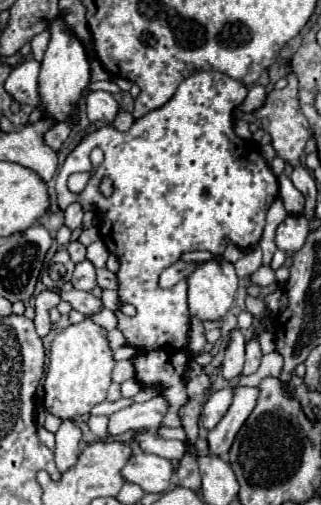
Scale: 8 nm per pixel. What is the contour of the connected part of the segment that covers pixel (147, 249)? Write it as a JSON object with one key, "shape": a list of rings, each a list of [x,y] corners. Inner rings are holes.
{"shape":[[[198,71],[192,77],[184,79],[176,91],[176,95],[160,109],[150,111],[142,119],[136,119],[130,131],[120,133],[114,127],[106,125],[88,137],[66,157],[62,169],[56,177],[56,193],[58,207],[66,209],[70,203],[78,201],[84,209],[94,205],[94,211],[100,217],[100,237],[106,243],[108,251],[114,253],[120,261],[118,295],[122,303],[132,303],[136,307],[136,317],[126,317],[120,311],[118,329],[128,339],[128,345],[140,347],[140,353],[134,359],[136,377],[142,385],[160,385],[166,399],[170,399],[170,411],[166,413],[162,425],[164,427],[180,427],[182,419],[178,415],[180,407],[188,403],[184,373],[188,365],[188,355],[184,351],[188,339],[188,303],[186,303],[186,281],[174,285],[172,289],[160,289],[158,277],[160,273],[174,265],[184,251],[210,251],[212,255],[222,255],[226,249],[226,241],[236,243],[240,249],[250,251],[262,237],[262,227],[266,223],[266,211],[274,203],[278,195],[278,181],[270,167],[266,165],[260,149],[254,141],[244,141],[234,133],[232,111],[244,101],[246,87],[236,79],[230,79],[218,71]],[[100,147],[104,151],[104,163],[98,167],[96,175],[88,181],[82,193],[72,193],[66,187],[66,179],[72,173],[90,171],[90,151]],[[104,177],[112,179],[114,193],[104,197],[100,193],[100,181]],[[170,339],[180,341],[182,347],[172,347]]]}

